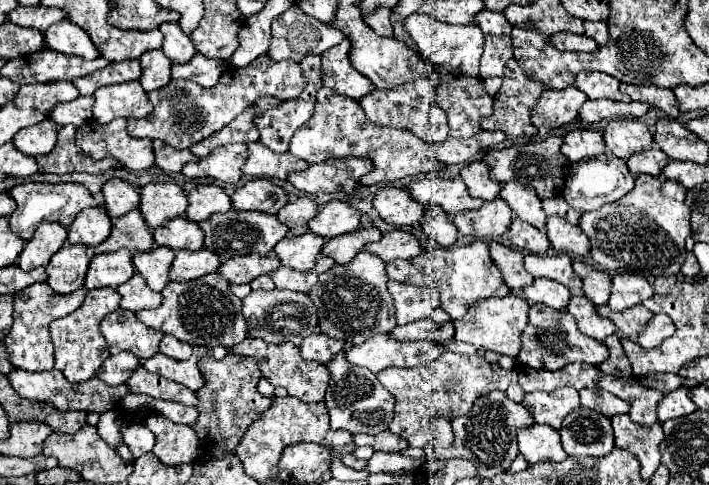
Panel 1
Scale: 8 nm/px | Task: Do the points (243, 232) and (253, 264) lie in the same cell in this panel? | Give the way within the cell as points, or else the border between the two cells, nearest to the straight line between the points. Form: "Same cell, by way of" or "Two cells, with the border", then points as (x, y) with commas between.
Two cells, with the border (221, 264), (226, 263), (232, 257), (236, 257), (236, 255), (258, 253), (258, 255), (266, 256), (273, 252)

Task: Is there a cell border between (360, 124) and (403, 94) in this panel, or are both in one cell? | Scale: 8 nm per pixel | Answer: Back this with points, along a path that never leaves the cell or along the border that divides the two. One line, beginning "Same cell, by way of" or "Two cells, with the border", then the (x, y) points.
Two cells, with the border (359, 100), (368, 119), (376, 123), (376, 125), (407, 129), (431, 145)

